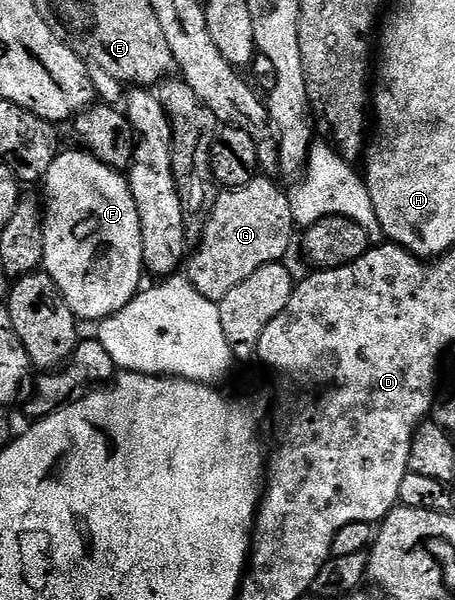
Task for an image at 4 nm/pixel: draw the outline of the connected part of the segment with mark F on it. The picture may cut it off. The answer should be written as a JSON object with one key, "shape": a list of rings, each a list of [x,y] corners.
{"shape":[[[72,147],[66,151],[58,152],[55,163],[51,163],[51,167],[47,171],[43,182],[45,188],[45,201],[43,200],[43,259],[41,260],[44,272],[48,273],[49,278],[56,283],[59,291],[63,295],[63,299],[67,303],[67,307],[71,307],[71,311],[82,322],[93,321],[92,323],[100,323],[106,317],[113,317],[123,307],[127,307],[127,303],[131,303],[131,299],[137,296],[142,288],[143,270],[143,235],[141,234],[141,224],[139,223],[139,211],[135,207],[135,199],[129,190],[129,182],[118,170],[107,167],[99,159],[95,159],[90,153],[82,151],[80,148]]]}

